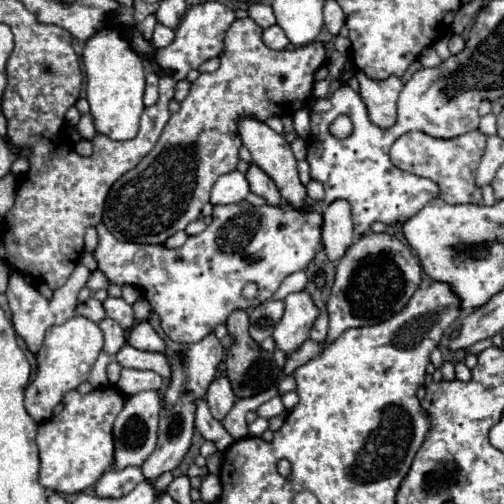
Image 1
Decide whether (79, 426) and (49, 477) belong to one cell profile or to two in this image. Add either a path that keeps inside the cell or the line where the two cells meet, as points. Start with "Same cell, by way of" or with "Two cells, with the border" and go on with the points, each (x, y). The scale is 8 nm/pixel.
Same cell, by way of (55, 474)

